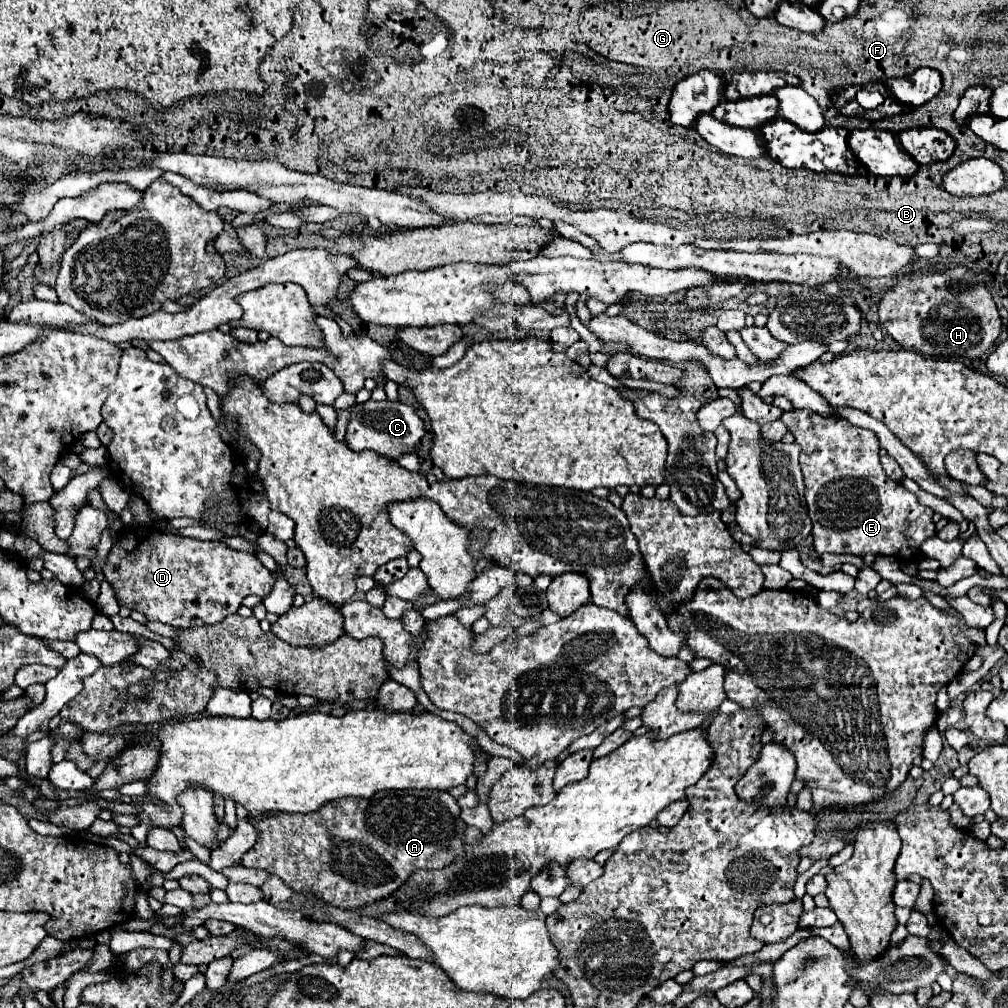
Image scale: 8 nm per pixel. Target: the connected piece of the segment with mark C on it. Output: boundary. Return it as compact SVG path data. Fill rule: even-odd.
M369 400L363 404L357 402L353 406L345 440L347 440L347 446L355 452L373 450L385 458L399 458L401 454L413 452L413 448L417 446L423 434L425 434L423 420L417 416L417 412L411 406L403 402L391 402L391 400L383 400L383 402Z

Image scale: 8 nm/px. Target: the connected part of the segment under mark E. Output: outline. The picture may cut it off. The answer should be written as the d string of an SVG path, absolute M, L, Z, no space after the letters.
M811 410L781 414L795 442L801 446L805 500L813 522L813 546L819 554L885 554L903 560L903 550L917 554L919 544L935 536L933 510L919 504L917 496L885 476L879 462L875 432L857 428L847 420L821 418Z

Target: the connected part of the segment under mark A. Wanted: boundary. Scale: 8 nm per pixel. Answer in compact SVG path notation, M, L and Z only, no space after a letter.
M381 790L371 798L339 798L315 814L275 814L251 820L257 830L255 846L243 854L245 868L263 868L295 892L313 892L325 902L349 910L393 894L417 870L443 868L463 854L465 828L461 808L449 792L439 790Z

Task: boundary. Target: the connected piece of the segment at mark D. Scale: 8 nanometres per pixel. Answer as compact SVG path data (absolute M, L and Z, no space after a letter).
M137 524L137 530L135 526L123 528L117 544L111 548L107 556L107 562L101 564L101 572L105 580L111 584L111 588L115 590L115 598L121 606L145 614L147 620L157 620L181 630L217 624L225 616L235 614L245 596L253 594L263 600L275 584L275 574L271 574L257 560L255 554L231 550L223 542L203 542L203 540L185 538L177 534L165 534L165 532L161 534L161 530L153 524L145 524L145 526Z

